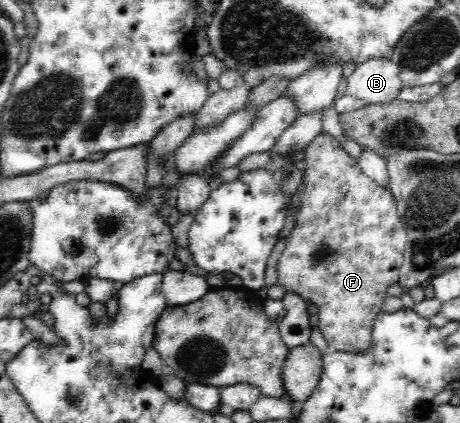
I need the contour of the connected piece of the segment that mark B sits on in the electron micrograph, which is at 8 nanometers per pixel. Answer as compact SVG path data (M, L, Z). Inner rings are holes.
M389 57L369 58L350 75L345 93L367 106L391 103L404 87L399 72L399 66Z

